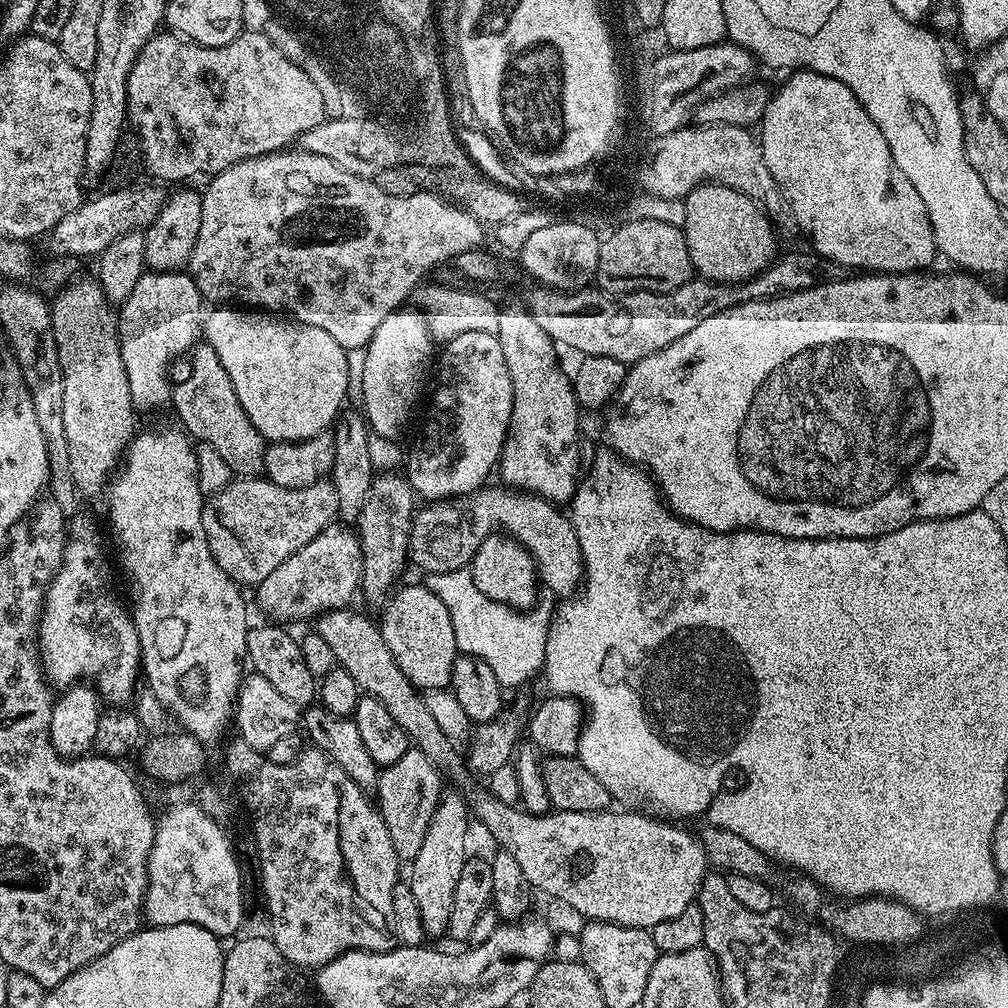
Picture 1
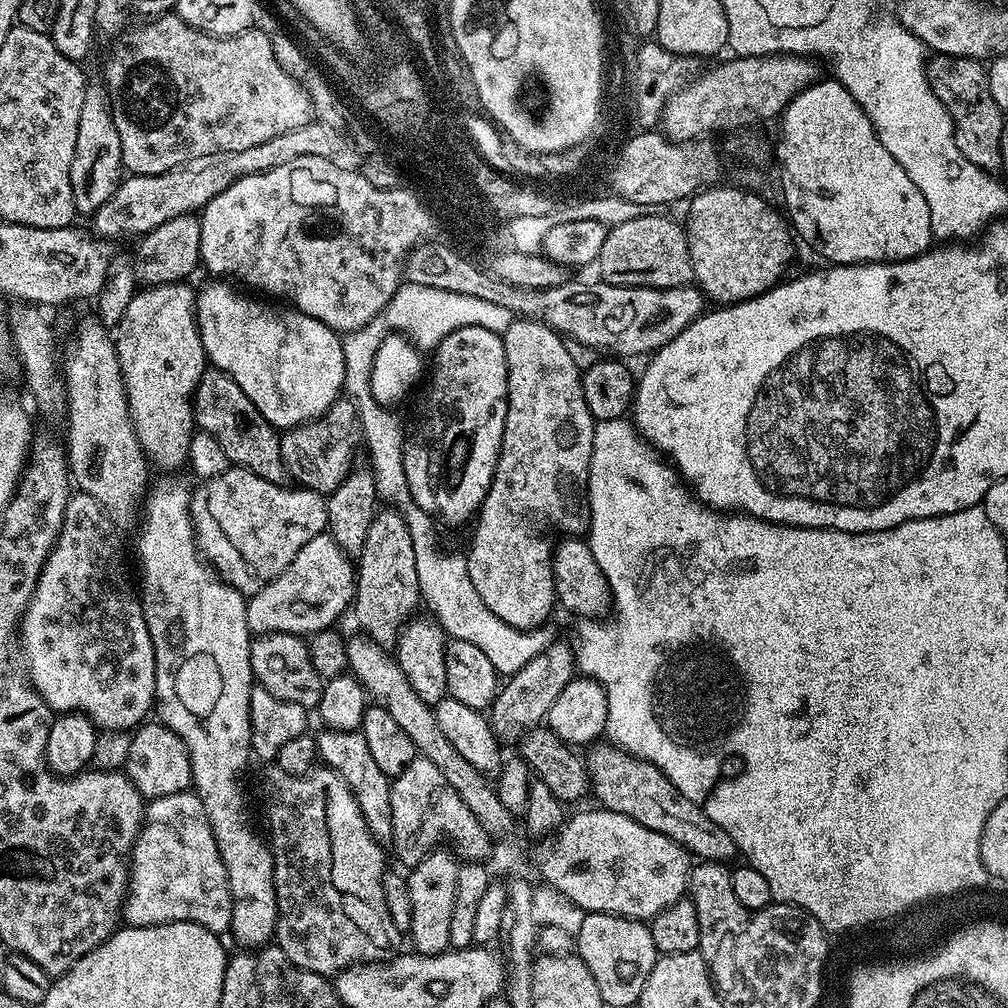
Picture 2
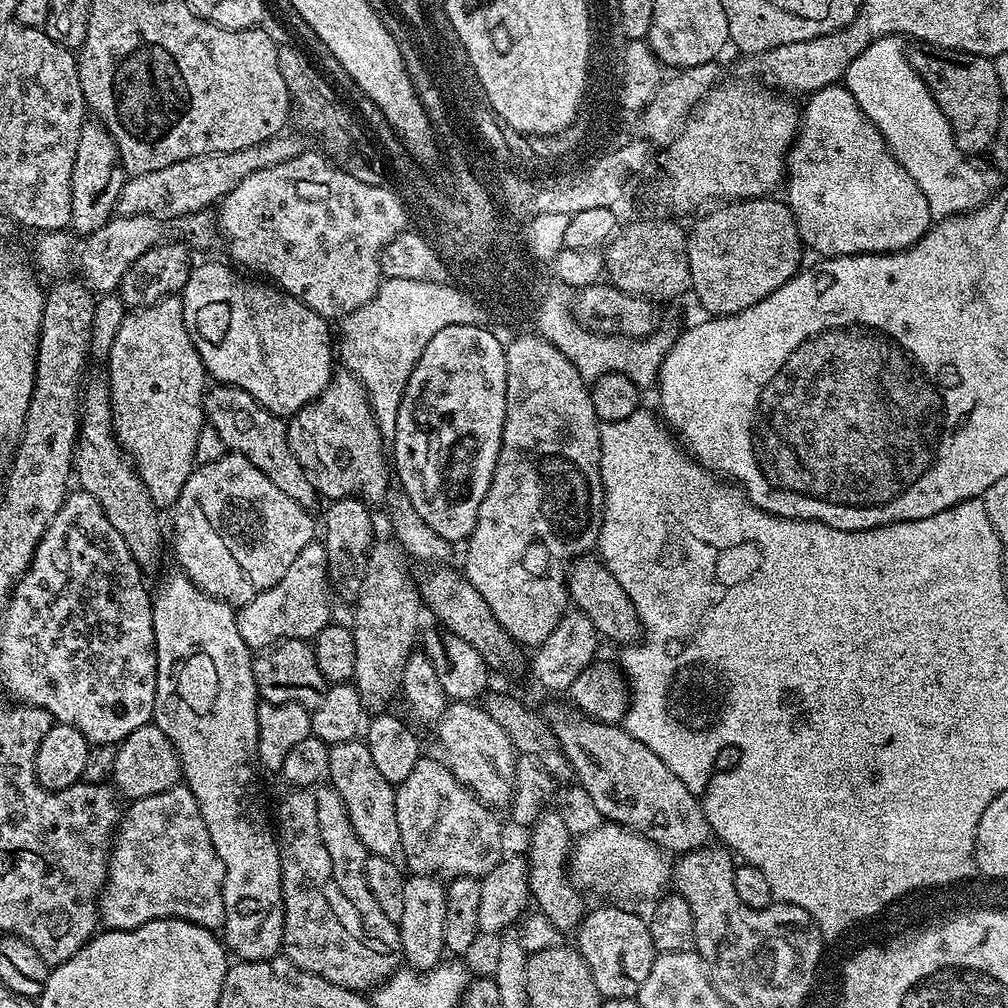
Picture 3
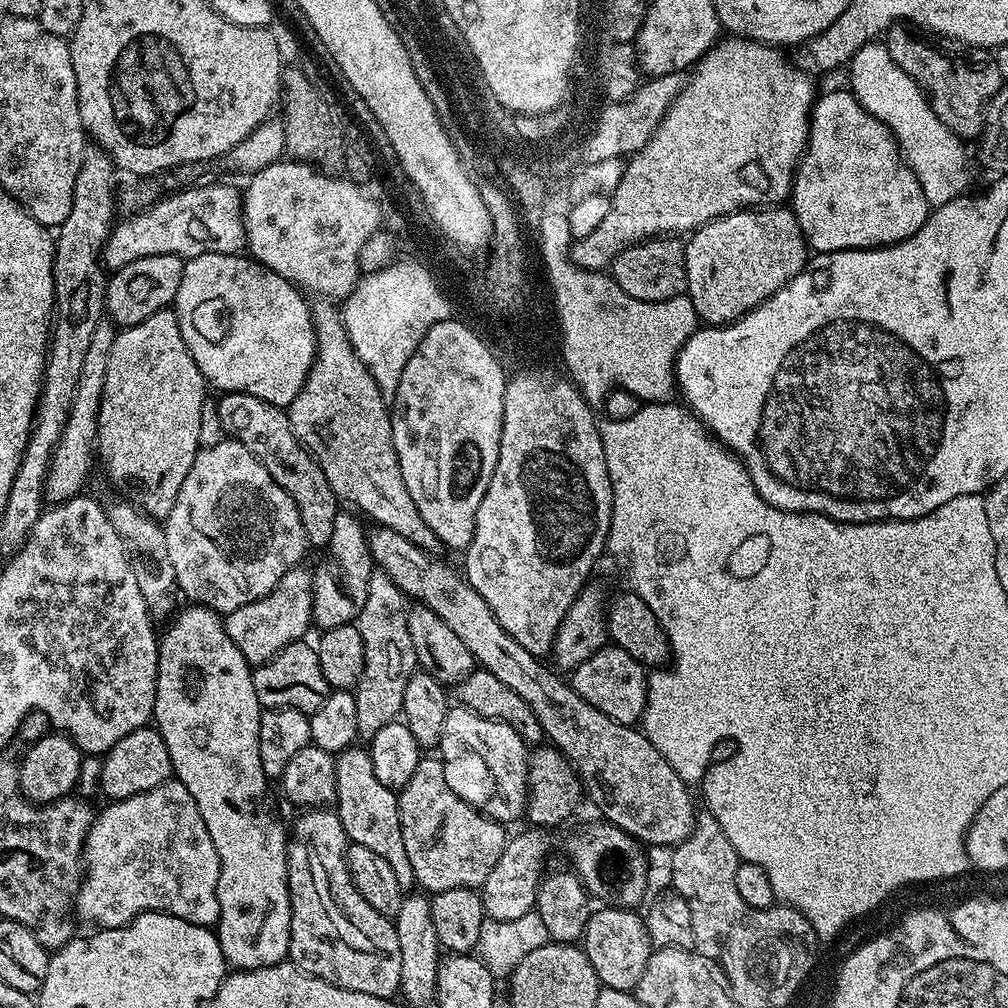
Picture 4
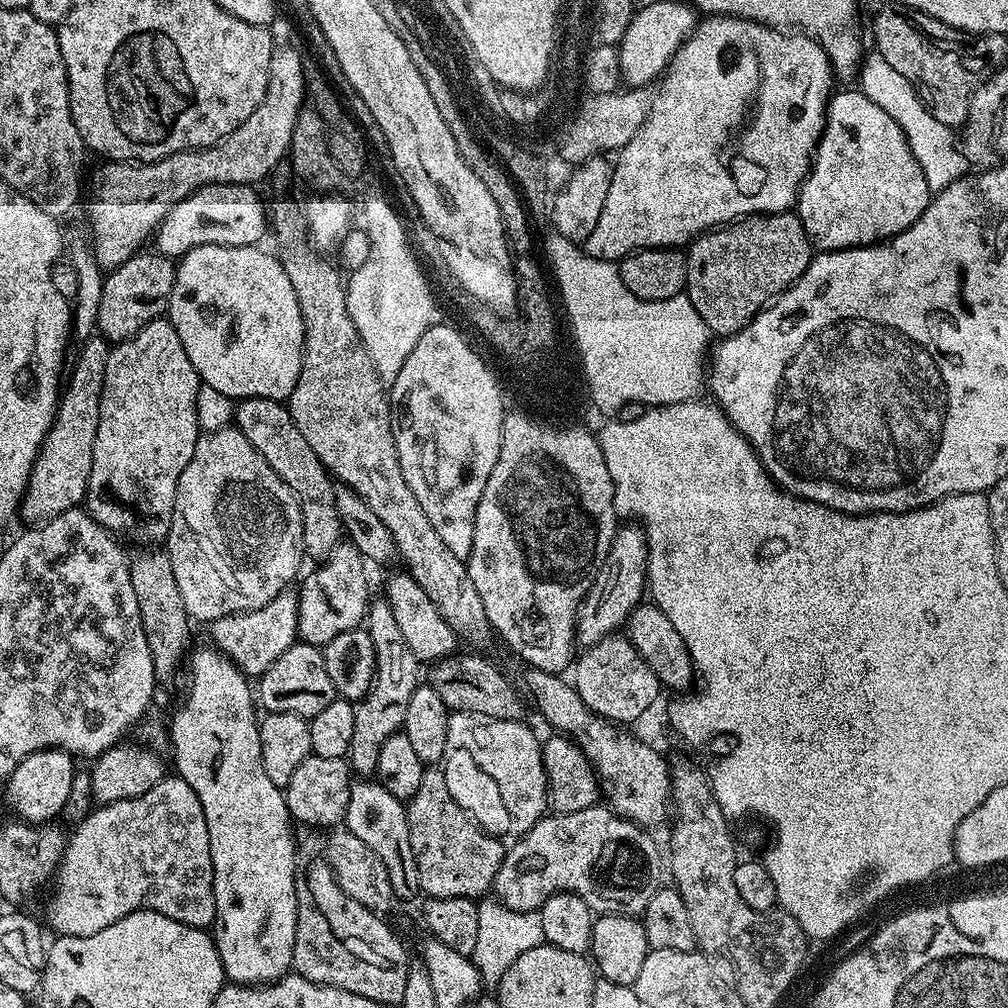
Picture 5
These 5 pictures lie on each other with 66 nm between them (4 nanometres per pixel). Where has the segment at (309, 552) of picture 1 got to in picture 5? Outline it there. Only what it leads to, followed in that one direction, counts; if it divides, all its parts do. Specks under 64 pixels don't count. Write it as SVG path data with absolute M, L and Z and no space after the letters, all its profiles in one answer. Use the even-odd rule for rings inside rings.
M286 590L266 606L249 612L235 612L211 621L211 643L223 656L236 663L236 667L249 678L259 678L290 645L297 643L298 606L300 597Z

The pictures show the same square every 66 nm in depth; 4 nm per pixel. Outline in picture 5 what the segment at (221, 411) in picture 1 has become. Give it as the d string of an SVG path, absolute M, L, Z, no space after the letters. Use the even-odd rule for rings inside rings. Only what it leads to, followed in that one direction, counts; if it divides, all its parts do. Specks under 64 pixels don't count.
M251 396L248 400L236 404L234 417L235 427L246 434L246 442L258 450L266 458L266 462L290 486L298 506L302 510L302 542L304 556L307 559L323 562L342 543L342 529L338 518L338 506L334 502L336 484L324 463L314 454L310 442L302 438L302 430L288 413L287 407L281 401L267 400Z

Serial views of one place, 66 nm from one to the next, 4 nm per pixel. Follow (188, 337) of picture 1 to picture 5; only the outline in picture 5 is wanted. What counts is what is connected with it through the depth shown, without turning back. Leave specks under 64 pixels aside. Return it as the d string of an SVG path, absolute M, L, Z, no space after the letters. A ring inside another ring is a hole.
M167 318L151 320L145 328L138 330L138 334L134 334L128 340L119 341L109 351L106 362L106 382L102 386L102 402L98 410L98 434L94 434L94 458L88 479L86 511L97 523L117 537L129 536L130 539L137 540L140 546L160 546L167 541L174 514L174 498L178 494L178 478L182 478L182 470L186 470L186 462L194 458L194 446L200 441L202 435L196 413L196 395L201 383L200 375L194 370L190 358L186 358L186 350L182 346L182 338L178 338L178 330L174 330L174 326Z

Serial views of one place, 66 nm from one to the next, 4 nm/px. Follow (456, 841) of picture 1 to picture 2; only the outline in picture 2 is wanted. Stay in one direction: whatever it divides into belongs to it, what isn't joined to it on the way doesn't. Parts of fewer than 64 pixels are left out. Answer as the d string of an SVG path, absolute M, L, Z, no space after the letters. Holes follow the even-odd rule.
M433 850L422 862L407 873L408 889L410 890L410 926L406 933L407 939L412 939L412 944L417 953L422 956L437 956L450 948L450 917L454 910L454 890L458 882L460 864L451 851Z

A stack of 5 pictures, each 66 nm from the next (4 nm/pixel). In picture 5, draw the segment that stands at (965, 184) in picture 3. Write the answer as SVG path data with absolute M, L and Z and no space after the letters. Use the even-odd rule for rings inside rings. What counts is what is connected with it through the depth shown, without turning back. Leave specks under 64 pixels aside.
M891 70L885 73L885 76L879 76L876 72L866 73L862 90L870 99L878 102L878 106L882 106L882 110L886 110L886 114L890 114L894 122L898 122L898 126L902 126L902 134L906 134L906 142L918 166L922 166L922 174L926 174L926 186L929 193L940 192L946 186L969 175L970 165L962 154L957 133L953 129L942 126L942 122L938 122L938 118L934 118L934 114L928 112L915 86L906 82L902 74Z

